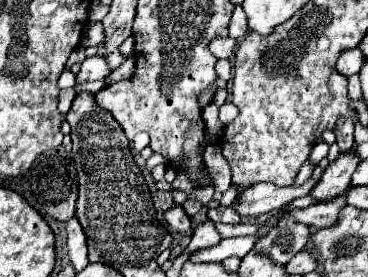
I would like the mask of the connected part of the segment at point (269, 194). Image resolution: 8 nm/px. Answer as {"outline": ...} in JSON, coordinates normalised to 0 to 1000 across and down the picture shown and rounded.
{"outline":[[[829,653],[823,668],[791,668],[791,675],[747,675],[726,661],[682,668],[649,697],[649,711],[633,726],[633,755],[655,783],[704,783],[715,769],[758,762],[769,740],[791,733],[807,711],[834,704],[851,682],[851,653]]]}

